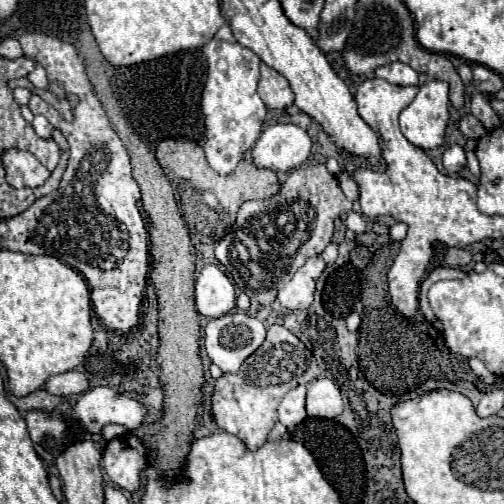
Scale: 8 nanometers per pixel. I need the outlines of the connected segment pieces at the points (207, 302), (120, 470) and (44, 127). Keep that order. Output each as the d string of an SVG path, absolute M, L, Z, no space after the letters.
M206 265L196 279L196 309L200 315L216 319L236 307L236 293L230 279L216 267Z
M134 433L108 441L102 457L104 469L114 485L126 491L138 491L142 487L140 473L146 469L148 451Z
M36 115L34 121L32 121L32 127L34 127L36 135L40 135L42 139L50 139L50 137L52 137L54 127L50 125L50 121L48 121L44 115Z

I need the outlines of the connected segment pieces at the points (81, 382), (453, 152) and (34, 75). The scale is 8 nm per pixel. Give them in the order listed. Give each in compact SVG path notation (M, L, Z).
M66 371L60 375L54 375L46 381L44 389L50 395L72 395L72 393L82 393L88 389L88 381L82 373L78 371Z
M452 145L444 151L444 157L442 157L442 163L444 163L444 169L448 175L456 175L460 169L466 167L466 153L460 145Z
M36 65L36 69L28 75L28 79L32 81L32 85L34 87L38 87L38 89L48 89L48 79L46 79L46 71L40 67L40 65Z

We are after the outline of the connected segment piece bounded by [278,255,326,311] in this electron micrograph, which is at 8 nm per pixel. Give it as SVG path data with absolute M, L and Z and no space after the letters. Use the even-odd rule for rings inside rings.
M320 255L310 257L298 271L296 275L284 285L282 291L278 291L278 301L282 307L296 311L296 309L308 309L314 301L314 287L324 271L326 263Z

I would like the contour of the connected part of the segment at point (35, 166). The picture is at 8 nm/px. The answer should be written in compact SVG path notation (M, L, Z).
M10 149L8 153L4 153L2 163L6 169L8 183L16 189L40 187L50 177L50 171L44 165L40 165L40 161L36 161L36 157L32 157L32 153L28 151Z

